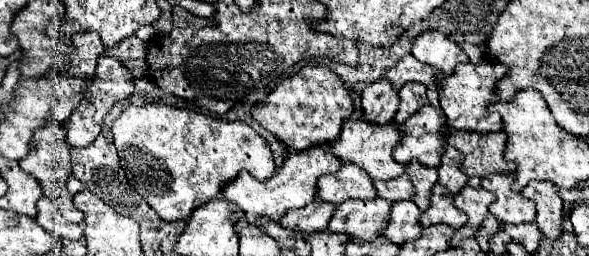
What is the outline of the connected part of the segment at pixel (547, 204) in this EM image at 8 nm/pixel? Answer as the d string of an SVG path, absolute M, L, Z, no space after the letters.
M533 182L523 188L523 196L537 204L537 220L535 224L541 228L543 236L557 240L561 236L563 222L563 198L559 196L559 188L553 182Z

